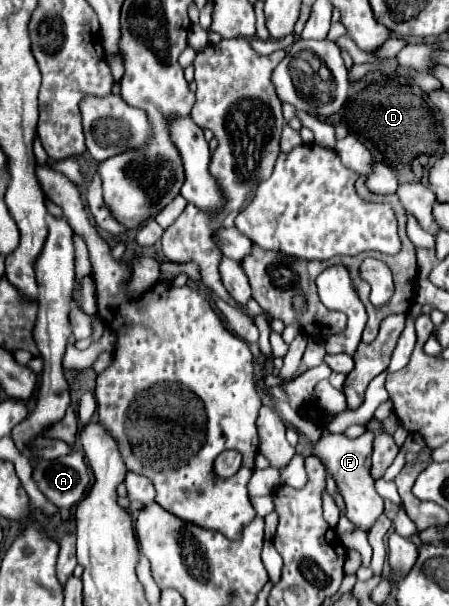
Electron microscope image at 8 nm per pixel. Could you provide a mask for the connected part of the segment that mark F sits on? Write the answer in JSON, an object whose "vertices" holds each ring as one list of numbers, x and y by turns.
{"vertices":[[366,431,364,435,350,439,346,435,332,435,332,433,322,433,316,443,312,443,312,455,316,455,326,471,334,477,338,491,346,503,346,517,358,525,360,529,368,531,378,515,384,509,382,497,374,489,374,479,372,479,372,465,370,465,370,455,372,455,372,445,374,445,374,433]]}

